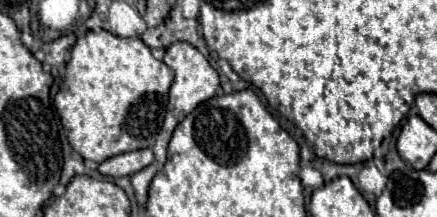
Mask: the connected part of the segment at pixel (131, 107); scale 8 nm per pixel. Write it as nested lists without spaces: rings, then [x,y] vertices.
[[[106,30],[88,32],[78,38],[70,52],[64,79],[54,98],[60,122],[72,144],[72,148],[84,158],[94,162],[104,162],[112,156],[152,148],[160,128],[160,116],[166,114],[168,90],[174,80],[174,72],[160,60],[156,60],[150,48],[140,38],[118,38]]]

